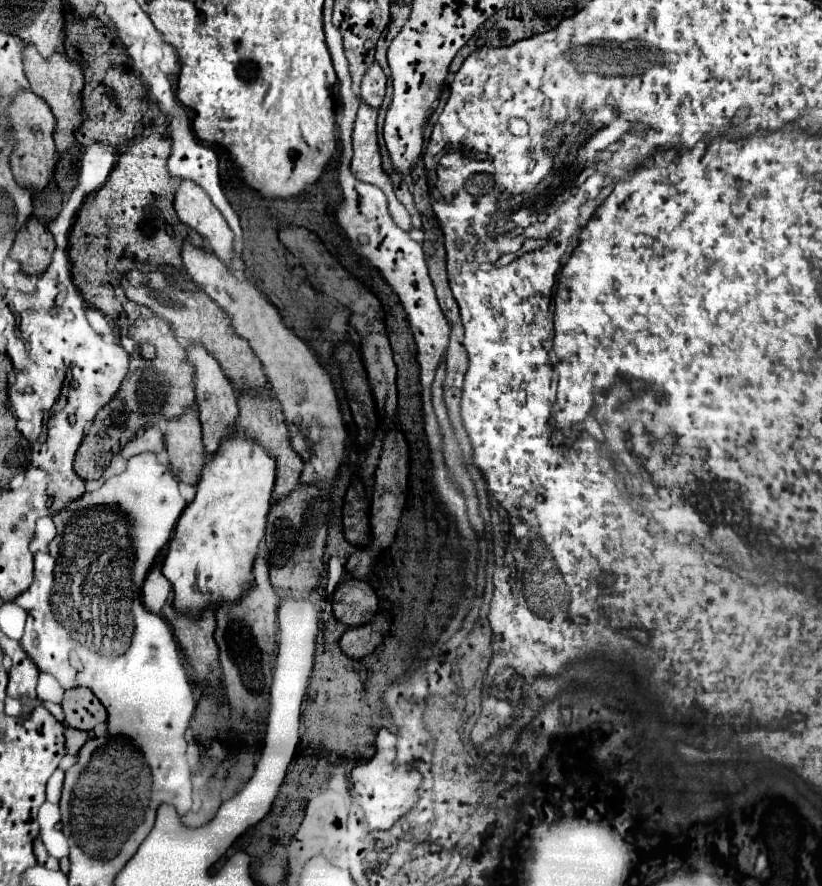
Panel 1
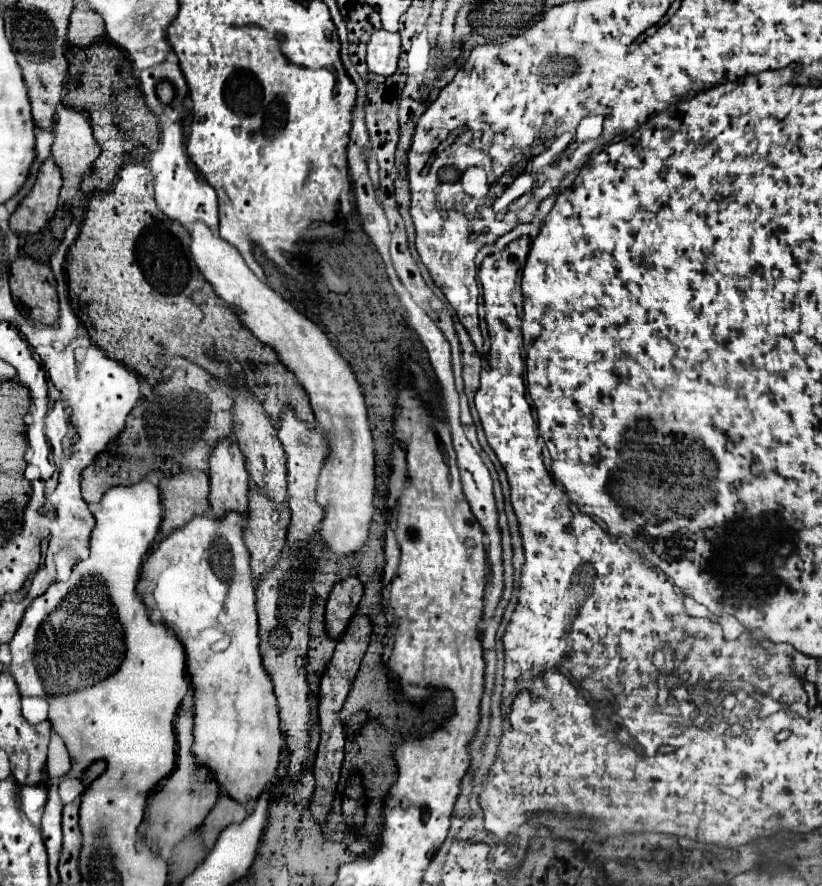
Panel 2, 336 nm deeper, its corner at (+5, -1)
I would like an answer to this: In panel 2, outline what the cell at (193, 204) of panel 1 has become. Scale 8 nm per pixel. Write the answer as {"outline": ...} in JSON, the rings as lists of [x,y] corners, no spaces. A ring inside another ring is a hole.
{"outline":[[[202,220],[192,226],[190,236],[192,260],[212,284],[216,294],[238,312],[238,318],[260,342],[272,346],[280,354],[280,360],[296,374],[310,396],[316,422],[324,428],[330,442],[330,454],[318,480],[318,502],[326,510],[320,536],[326,546],[338,554],[358,552],[368,538],[368,528],[374,514],[374,448],[358,380],[354,378],[348,362],[334,350],[326,334],[312,320],[292,308],[292,304],[286,302],[276,290],[262,282],[246,266],[244,258],[232,244],[220,236],[214,236]]]}

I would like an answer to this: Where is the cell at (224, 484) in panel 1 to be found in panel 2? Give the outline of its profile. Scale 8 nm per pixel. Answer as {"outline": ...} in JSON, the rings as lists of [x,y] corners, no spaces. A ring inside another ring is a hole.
{"outline":[[[226,512],[222,518],[200,514],[194,516],[186,526],[176,528],[144,560],[138,594],[150,608],[150,620],[158,622],[160,618],[160,622],[172,628],[178,640],[184,644],[188,672],[192,676],[196,714],[192,752],[200,758],[200,762],[204,762],[204,766],[212,766],[212,770],[216,770],[222,792],[250,806],[276,774],[284,734],[280,730],[278,702],[272,682],[266,676],[258,650],[256,596],[254,578],[248,564],[250,552],[244,544],[244,520],[244,514],[240,512]]]}

